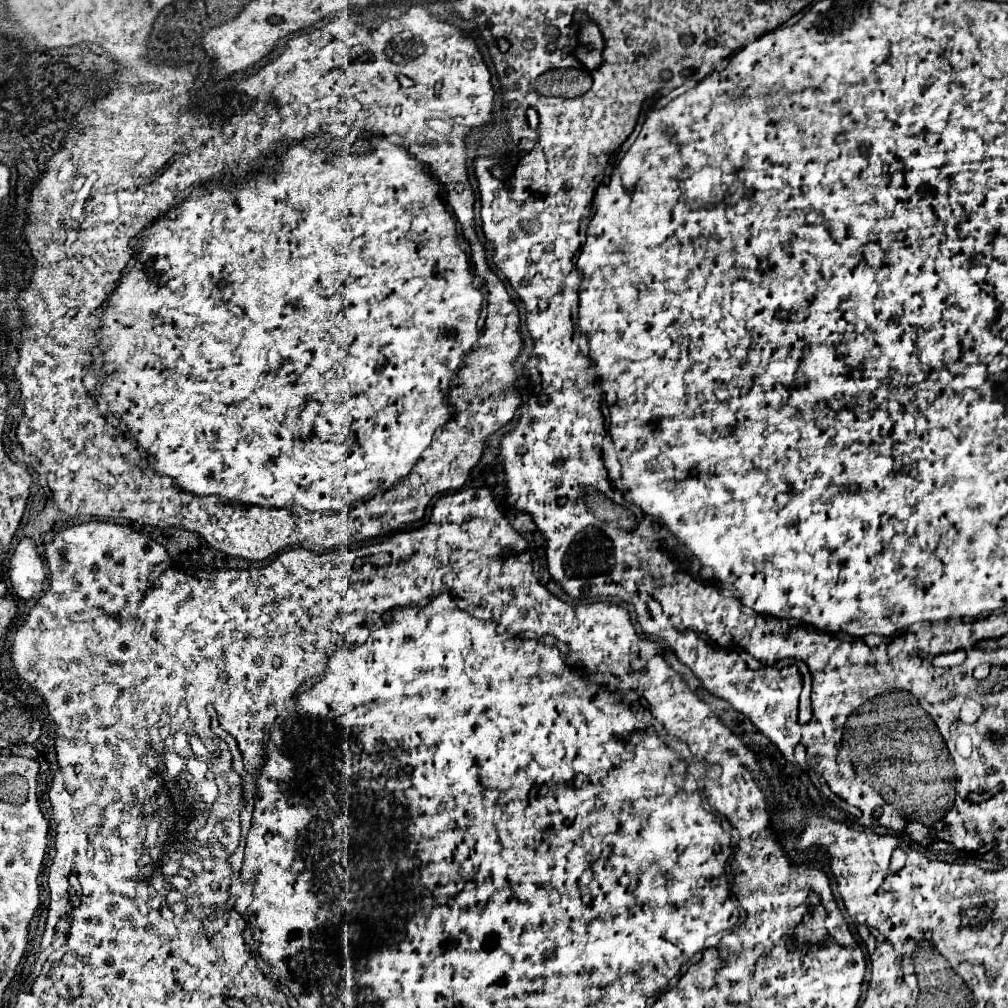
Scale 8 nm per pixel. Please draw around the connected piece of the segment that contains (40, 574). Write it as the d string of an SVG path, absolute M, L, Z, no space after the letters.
M23 537L9 561L9 579L13 593L21 599L39 597L45 587L45 565L33 539Z

